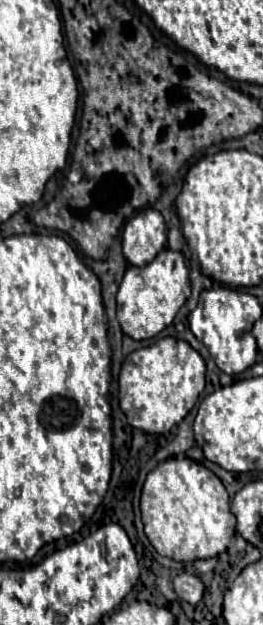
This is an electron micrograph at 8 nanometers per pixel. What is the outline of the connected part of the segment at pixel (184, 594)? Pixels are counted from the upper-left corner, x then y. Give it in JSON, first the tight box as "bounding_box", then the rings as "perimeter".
{"bounding_box":[173,572,205,604],"perimeter":[[[191,572],[177,574],[173,578],[173,588],[175,588],[175,594],[189,604],[199,604],[199,600],[203,598],[203,592],[205,592],[205,584],[201,582],[201,578]]]}

